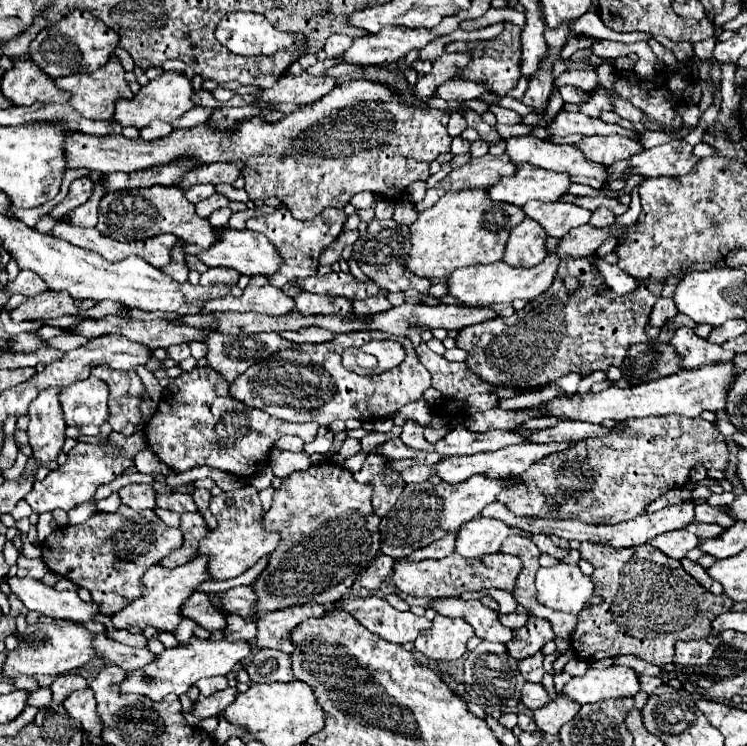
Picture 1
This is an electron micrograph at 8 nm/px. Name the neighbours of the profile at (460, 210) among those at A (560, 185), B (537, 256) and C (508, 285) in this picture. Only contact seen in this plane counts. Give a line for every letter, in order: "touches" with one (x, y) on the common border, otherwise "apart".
A: touches (501, 201)
B: touches (509, 236)
C: touches (473, 264)

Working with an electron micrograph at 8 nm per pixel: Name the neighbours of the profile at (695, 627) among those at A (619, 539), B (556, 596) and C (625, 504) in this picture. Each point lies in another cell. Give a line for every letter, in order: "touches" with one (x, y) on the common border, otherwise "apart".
A: touches (612, 546)
B: touches (592, 583)
C: apart

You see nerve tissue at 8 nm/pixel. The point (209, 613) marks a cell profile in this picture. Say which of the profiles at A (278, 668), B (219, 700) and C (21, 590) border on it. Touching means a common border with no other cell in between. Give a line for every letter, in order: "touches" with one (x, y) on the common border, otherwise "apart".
A: apart
B: apart
C: apart

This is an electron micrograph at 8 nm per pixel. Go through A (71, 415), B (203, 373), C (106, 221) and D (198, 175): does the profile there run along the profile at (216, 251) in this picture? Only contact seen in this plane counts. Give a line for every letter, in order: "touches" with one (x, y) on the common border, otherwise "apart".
A: apart
B: apart
C: touches (212, 244)
D: apart

